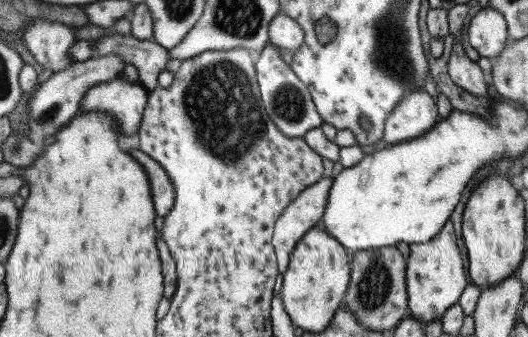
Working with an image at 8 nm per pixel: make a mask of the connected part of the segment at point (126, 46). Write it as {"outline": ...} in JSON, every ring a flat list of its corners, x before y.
{"outline":[[113,31,93,42,92,58,100,58,106,54,118,54,122,61,134,65,137,69,138,84,147,91,157,86,158,73,166,71,169,58,168,49,147,39,136,40,129,35,120,35]]}

